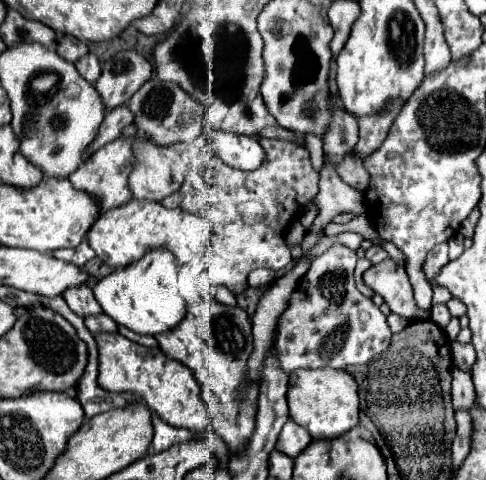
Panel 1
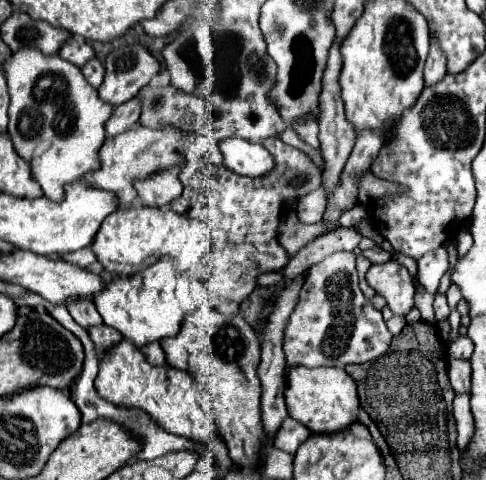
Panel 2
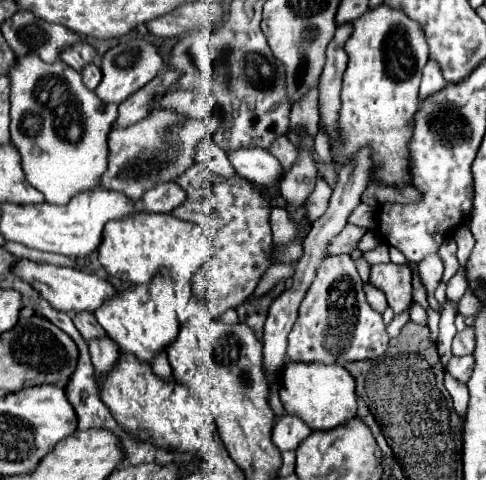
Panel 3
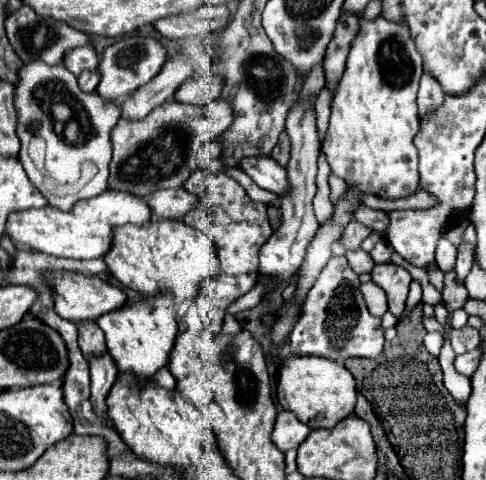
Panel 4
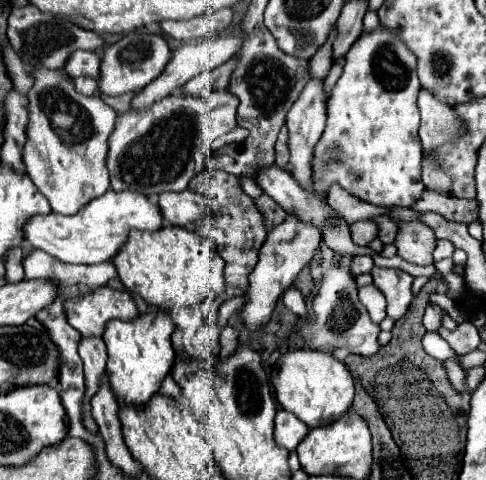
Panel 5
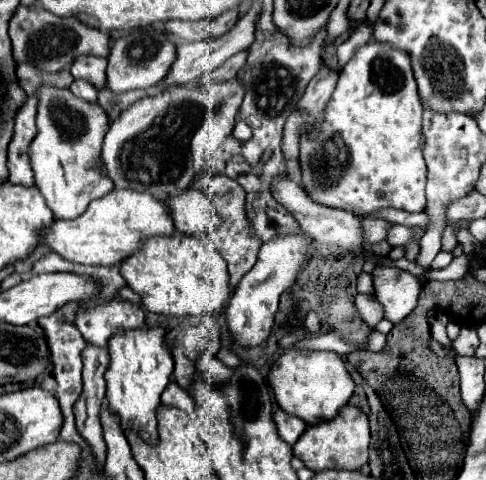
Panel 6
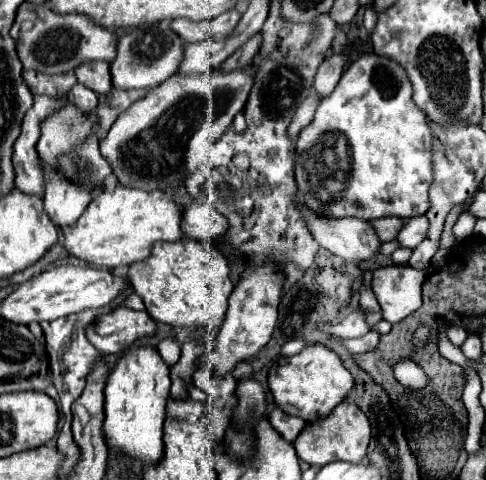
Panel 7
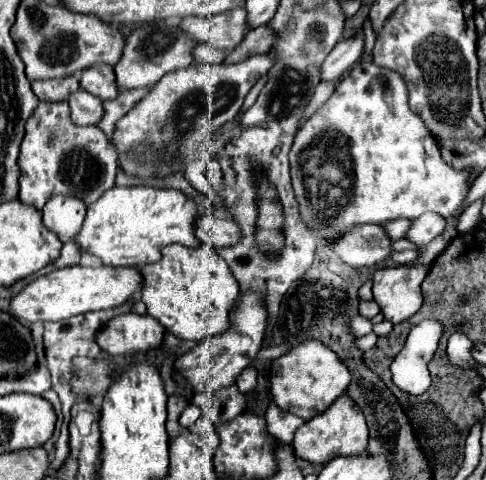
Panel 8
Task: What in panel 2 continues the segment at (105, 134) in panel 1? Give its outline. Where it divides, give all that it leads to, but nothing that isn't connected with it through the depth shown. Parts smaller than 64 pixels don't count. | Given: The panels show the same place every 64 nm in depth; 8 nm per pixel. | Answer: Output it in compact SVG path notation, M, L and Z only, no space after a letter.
M128 100L128 104L120 104L114 108L114 114L110 116L110 120L106 122L106 134L116 136L128 128L132 128L134 124L138 124L140 120L140 100Z

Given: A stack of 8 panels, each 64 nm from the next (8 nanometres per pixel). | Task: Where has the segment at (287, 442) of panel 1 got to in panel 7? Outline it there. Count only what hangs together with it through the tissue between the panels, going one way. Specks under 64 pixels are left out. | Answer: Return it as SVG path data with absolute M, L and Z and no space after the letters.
M274 408L268 414L268 422L272 424L272 428L288 442L294 442L296 436L300 434L300 430L306 426L306 422L298 416L288 416L286 412L282 412L280 408Z

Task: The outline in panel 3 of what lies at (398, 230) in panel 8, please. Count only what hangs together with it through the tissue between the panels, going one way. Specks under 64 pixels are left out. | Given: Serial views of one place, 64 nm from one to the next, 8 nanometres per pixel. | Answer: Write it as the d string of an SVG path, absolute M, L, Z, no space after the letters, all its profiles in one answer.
M346 224L346 228L344 228L344 230L336 236L336 240L328 246L328 256L336 255L338 252L346 252L346 254L354 252L356 246L358 246L358 242L360 242L360 238L362 238L364 234L366 234L364 228L354 226L354 224Z

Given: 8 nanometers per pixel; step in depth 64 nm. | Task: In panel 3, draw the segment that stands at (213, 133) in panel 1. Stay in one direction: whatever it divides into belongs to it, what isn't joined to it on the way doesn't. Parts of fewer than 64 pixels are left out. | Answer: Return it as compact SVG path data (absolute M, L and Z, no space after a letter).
M240 148L230 152L230 162L236 168L238 176L252 180L258 186L272 188L282 180L280 162L262 148Z

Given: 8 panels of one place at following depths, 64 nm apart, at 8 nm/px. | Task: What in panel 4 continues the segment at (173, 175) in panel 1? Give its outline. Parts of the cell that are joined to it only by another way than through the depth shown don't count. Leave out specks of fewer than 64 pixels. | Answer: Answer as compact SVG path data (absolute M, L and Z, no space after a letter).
M184 188L158 190L152 194L150 208L160 220L182 220L188 212L192 212L192 208L196 208L196 196Z

